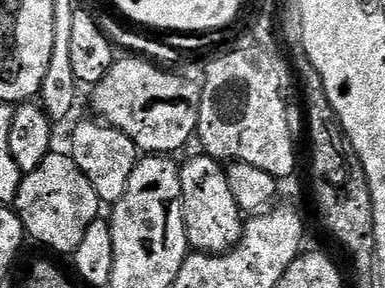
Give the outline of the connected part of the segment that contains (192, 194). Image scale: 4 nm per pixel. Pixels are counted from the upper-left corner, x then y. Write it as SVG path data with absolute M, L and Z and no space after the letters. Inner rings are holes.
M198 154L190 158L186 164L180 165L181 169L181 204L184 206L183 218L185 229L189 239L190 249L210 254L220 254L234 248L245 233L246 221L243 219L241 207L235 200L235 194L231 192L229 174L226 165L213 157Z

